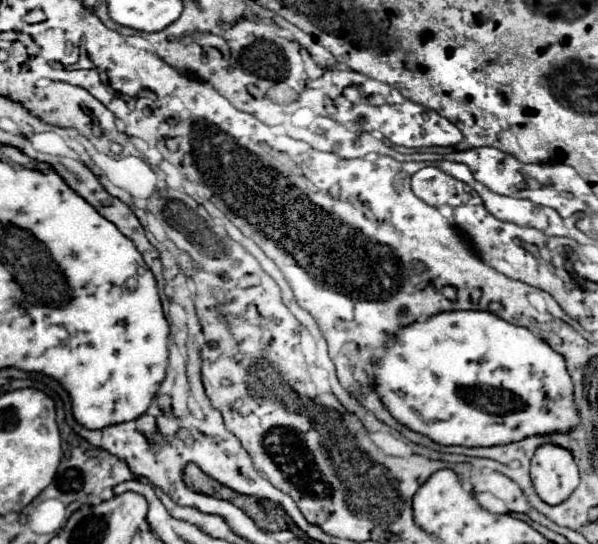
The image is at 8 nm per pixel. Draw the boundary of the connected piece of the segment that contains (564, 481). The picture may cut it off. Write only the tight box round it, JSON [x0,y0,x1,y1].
[530,445,580,505]

